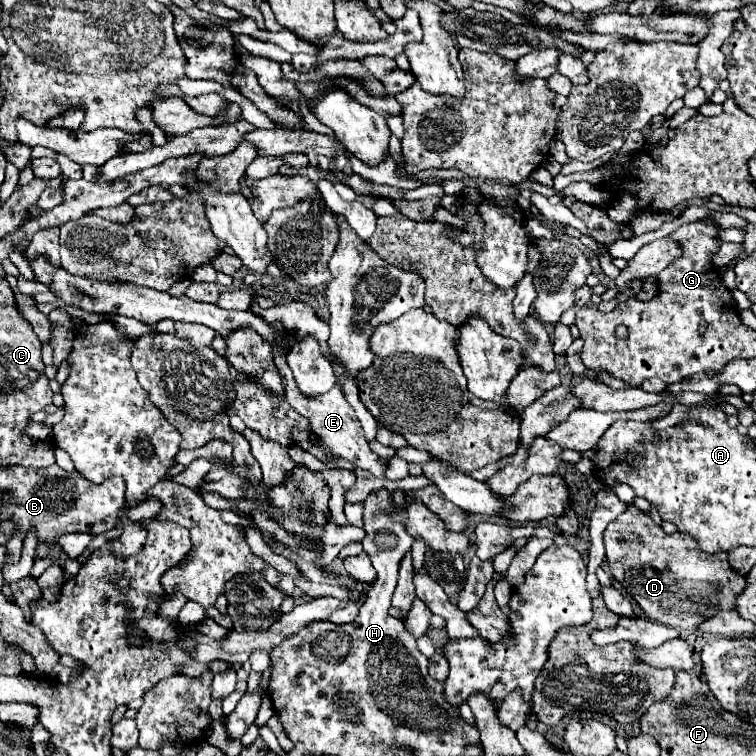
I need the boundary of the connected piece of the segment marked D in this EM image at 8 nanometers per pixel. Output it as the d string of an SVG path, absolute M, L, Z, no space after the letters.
M628 506L604 530L606 558L612 576L638 602L642 612L660 624L696 630L718 612L736 608L736 598L746 588L746 576L728 564L728 554L708 554L688 540L688 534L666 534L650 514Z

